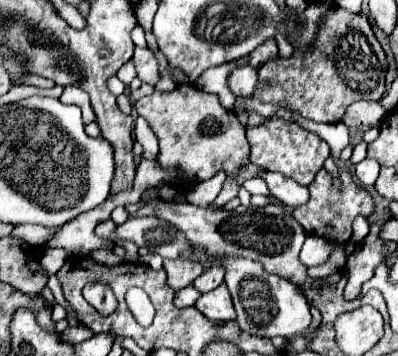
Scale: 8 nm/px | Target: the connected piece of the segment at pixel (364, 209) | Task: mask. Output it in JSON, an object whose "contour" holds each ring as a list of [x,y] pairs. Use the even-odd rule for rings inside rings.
{"contour":[[[322,168],[314,182],[308,186],[310,190],[310,200],[304,204],[304,206],[298,206],[292,216],[296,218],[296,222],[300,226],[304,226],[306,232],[310,234],[322,234],[322,226],[332,226],[334,228],[334,234],[332,238],[338,238],[342,242],[346,242],[350,236],[352,236],[352,220],[358,216],[358,214],[364,214],[364,216],[370,216],[374,212],[374,202],[370,198],[370,194],[356,186],[350,178],[350,174],[346,170],[340,170],[340,176],[342,176],[342,192],[338,192],[334,186],[332,186],[332,178],[330,174]]]}

